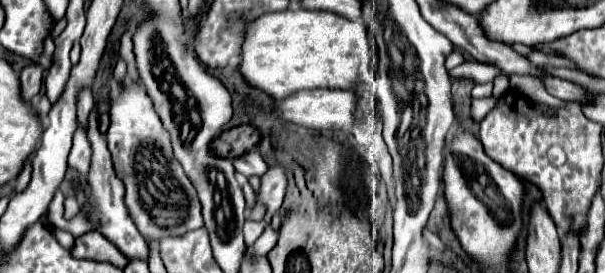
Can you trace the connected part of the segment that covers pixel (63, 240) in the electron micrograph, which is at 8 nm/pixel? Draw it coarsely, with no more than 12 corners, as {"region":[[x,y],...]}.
{"region":[[49,225],[49,233],[65,247],[73,247],[75,237],[69,231]]}

